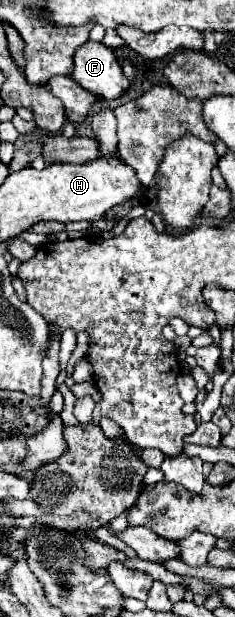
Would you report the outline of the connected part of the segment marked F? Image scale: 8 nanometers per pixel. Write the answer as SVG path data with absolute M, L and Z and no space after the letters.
M87 40L77 48L69 78L85 90L109 100L119 98L129 88L113 50L95 40Z

